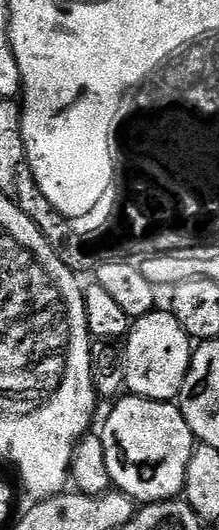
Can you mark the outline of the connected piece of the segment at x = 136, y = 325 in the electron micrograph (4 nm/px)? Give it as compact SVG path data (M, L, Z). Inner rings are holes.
M155 308L151 314L133 319L130 332L124 339L124 353L126 390L133 397L174 402L185 391L186 377L190 371L192 339L169 309Z

